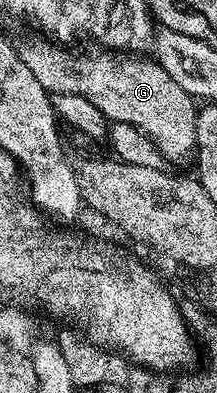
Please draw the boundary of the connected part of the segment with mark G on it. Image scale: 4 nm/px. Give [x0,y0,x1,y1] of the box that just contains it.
[19,39,199,161]

